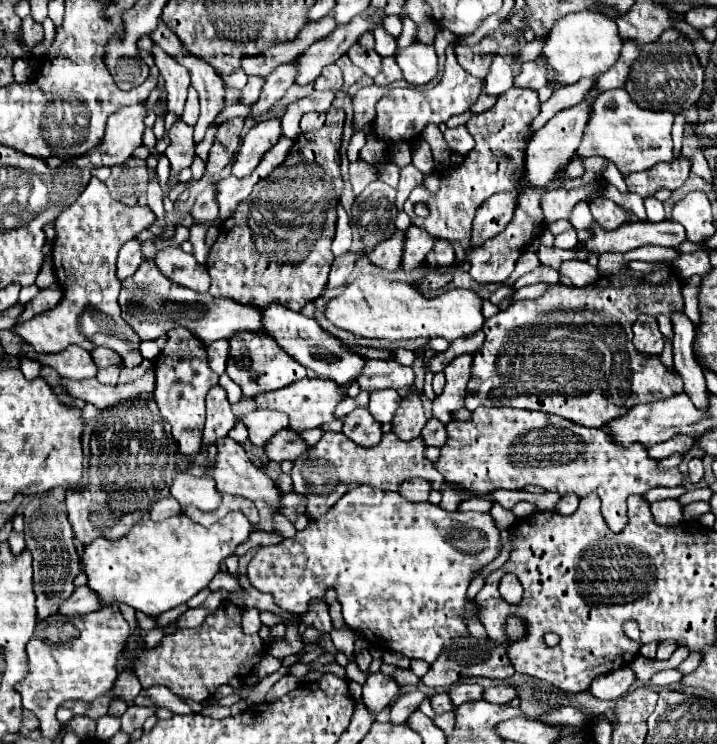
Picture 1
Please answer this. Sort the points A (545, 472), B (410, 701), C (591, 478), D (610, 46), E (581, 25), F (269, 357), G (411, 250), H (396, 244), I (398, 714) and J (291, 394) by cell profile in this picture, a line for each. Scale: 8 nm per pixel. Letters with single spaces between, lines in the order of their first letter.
A C
B I
D E
F
G
H
J

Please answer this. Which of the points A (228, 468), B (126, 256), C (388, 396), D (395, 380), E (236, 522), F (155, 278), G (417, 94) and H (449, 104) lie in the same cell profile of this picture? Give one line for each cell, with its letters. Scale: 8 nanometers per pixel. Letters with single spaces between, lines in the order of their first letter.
A
B
C
D
E
F
G H

